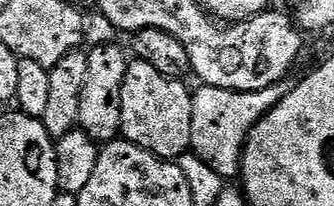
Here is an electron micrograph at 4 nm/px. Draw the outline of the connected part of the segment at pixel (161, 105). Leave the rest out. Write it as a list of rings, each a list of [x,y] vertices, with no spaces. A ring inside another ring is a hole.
[[[131,61],[120,92],[121,137],[158,158],[181,159],[181,154],[191,149],[192,140],[194,95],[186,84],[156,72],[152,64]]]

